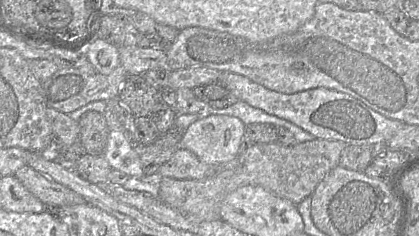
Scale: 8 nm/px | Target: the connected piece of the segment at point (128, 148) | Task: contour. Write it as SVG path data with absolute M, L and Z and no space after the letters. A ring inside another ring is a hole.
M109 131L103 156L112 169L119 170L130 177L136 177L143 182L158 183L162 179L159 172L151 176L144 174L140 157L134 150L134 144L121 131Z

